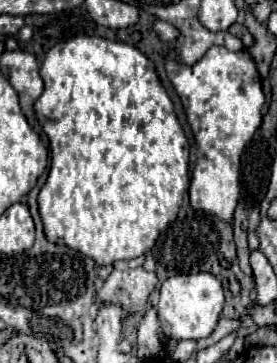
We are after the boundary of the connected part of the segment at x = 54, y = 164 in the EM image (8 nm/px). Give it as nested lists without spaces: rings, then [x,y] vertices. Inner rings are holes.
[[[77,36],[67,42],[55,44],[41,64],[41,78],[45,82],[43,94],[35,102],[35,114],[43,128],[43,132],[49,138],[49,150],[51,150],[51,170],[45,186],[39,192],[39,214],[43,220],[43,230],[49,242],[65,244],[89,258],[93,258],[99,266],[109,266],[117,260],[131,260],[145,252],[149,252],[159,234],[177,218],[179,206],[183,202],[184,195],[189,188],[189,144],[183,134],[183,128],[175,116],[175,108],[171,98],[167,96],[163,84],[159,82],[159,76],[155,74],[153,62],[139,52],[135,46],[113,42],[99,36]]]

